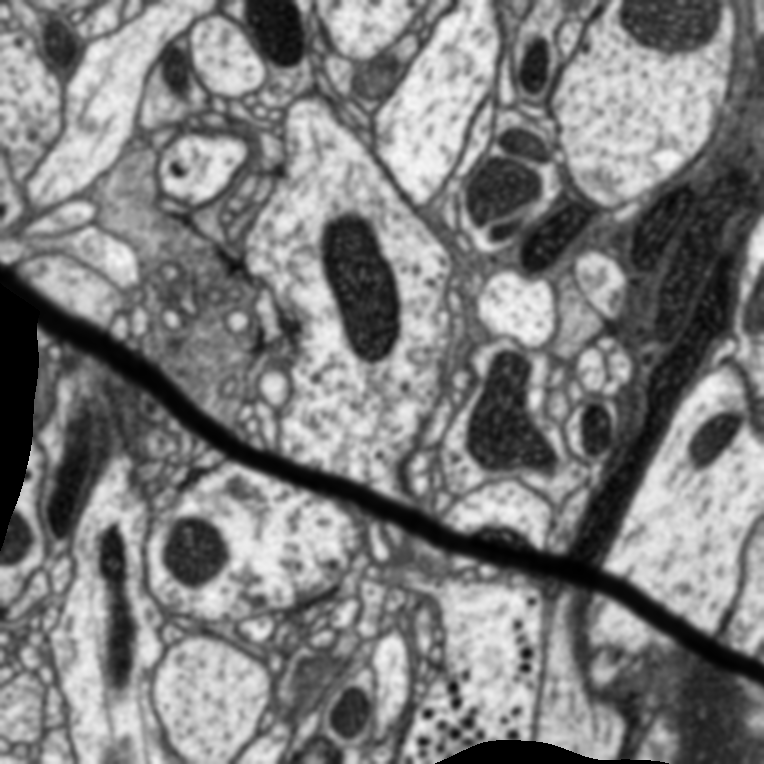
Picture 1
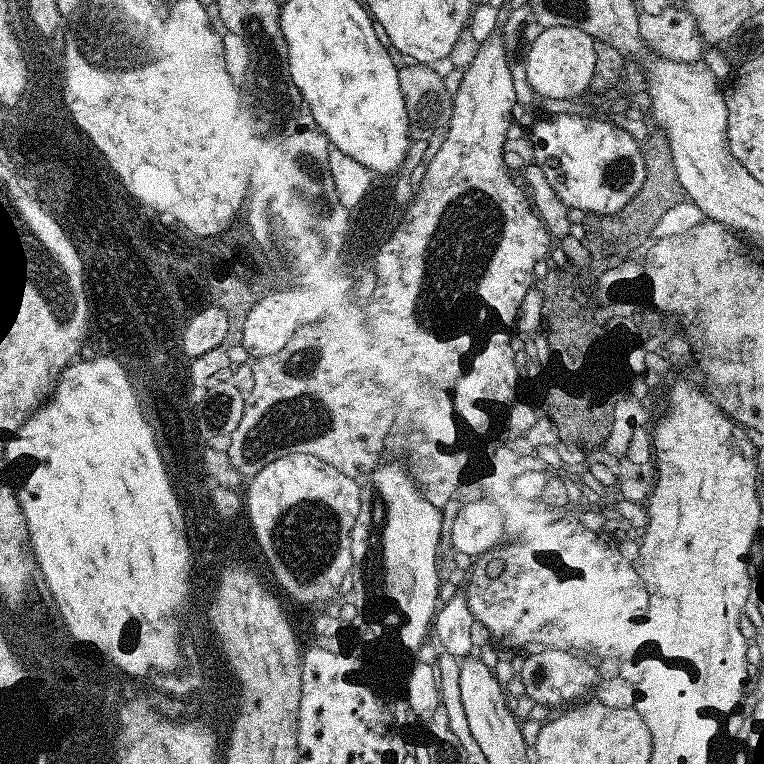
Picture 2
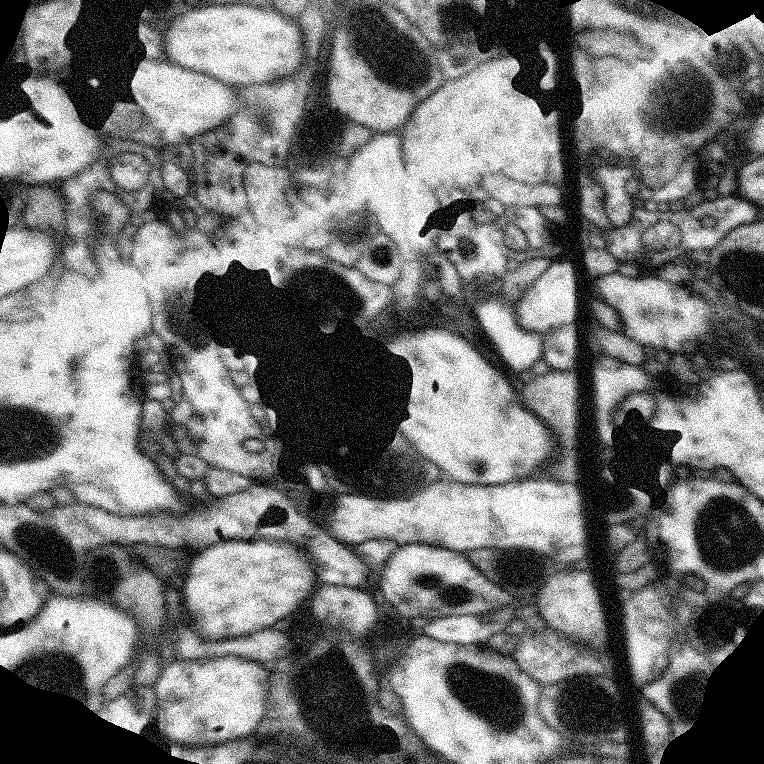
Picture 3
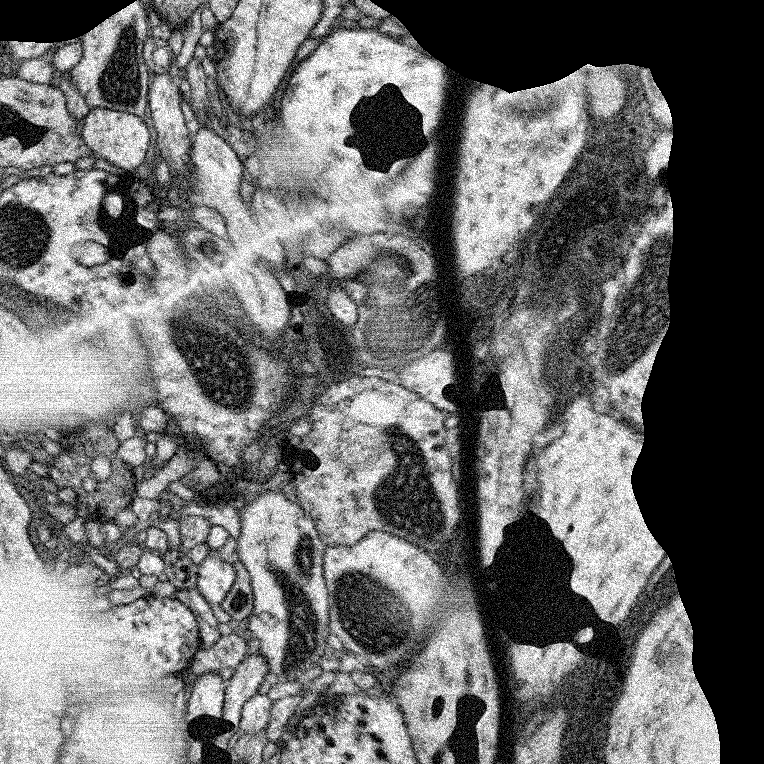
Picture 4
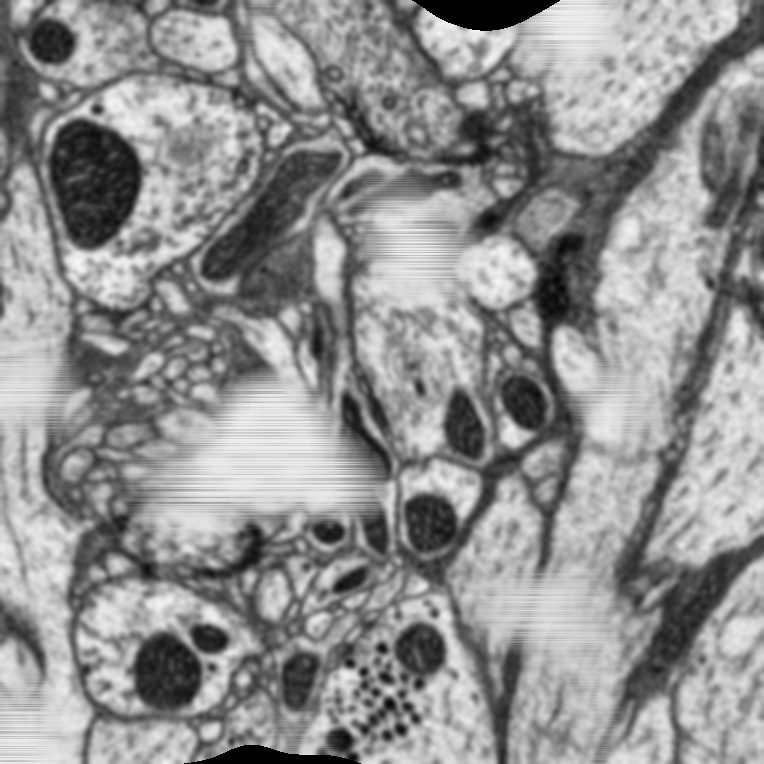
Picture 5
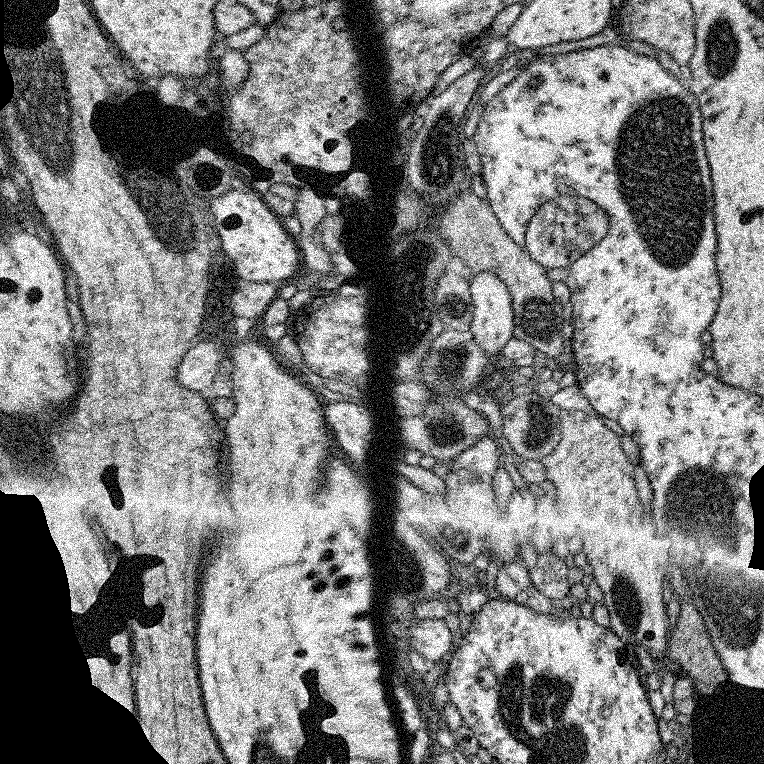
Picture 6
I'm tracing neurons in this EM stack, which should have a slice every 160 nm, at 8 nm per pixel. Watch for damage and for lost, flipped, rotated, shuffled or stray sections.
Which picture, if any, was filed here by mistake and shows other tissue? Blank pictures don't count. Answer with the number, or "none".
3

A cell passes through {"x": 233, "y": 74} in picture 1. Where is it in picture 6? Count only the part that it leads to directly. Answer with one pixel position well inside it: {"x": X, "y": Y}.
{"x": 570, "y": 9}

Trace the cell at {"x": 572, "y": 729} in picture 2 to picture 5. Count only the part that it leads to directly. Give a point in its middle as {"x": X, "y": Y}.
{"x": 141, "y": 763}

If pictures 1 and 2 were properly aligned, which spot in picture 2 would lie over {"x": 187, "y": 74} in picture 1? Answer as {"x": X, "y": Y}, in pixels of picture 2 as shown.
{"x": 603, "y": 85}

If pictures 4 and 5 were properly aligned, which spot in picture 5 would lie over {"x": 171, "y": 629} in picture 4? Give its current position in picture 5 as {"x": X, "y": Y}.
{"x": 240, "y": 533}

